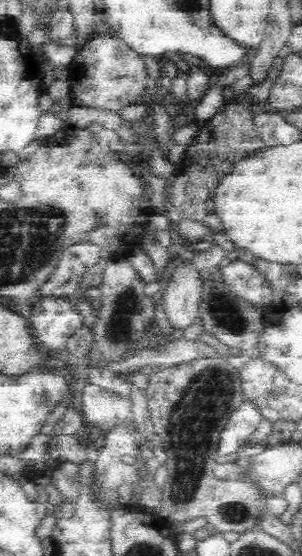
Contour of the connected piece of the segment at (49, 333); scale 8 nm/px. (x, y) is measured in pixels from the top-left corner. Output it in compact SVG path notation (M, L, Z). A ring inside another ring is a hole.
M53 297L32 301L27 319L35 340L46 355L66 347L70 337L83 327L84 322L71 299Z

